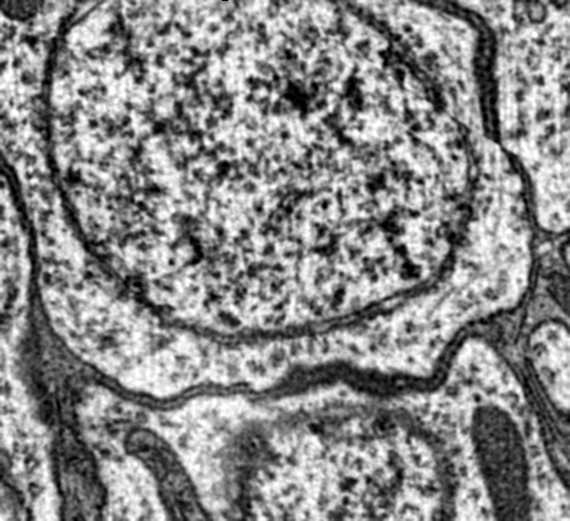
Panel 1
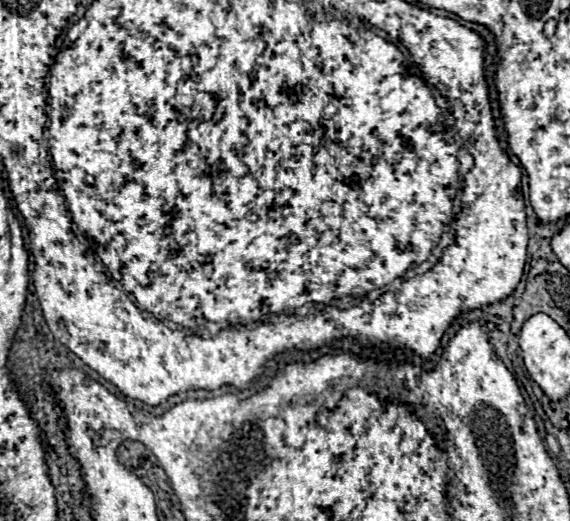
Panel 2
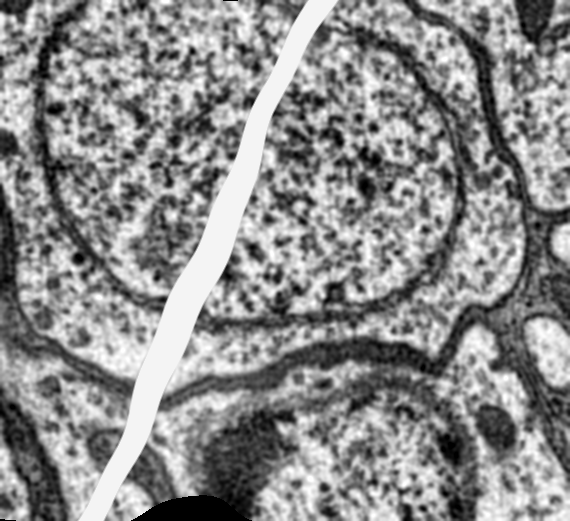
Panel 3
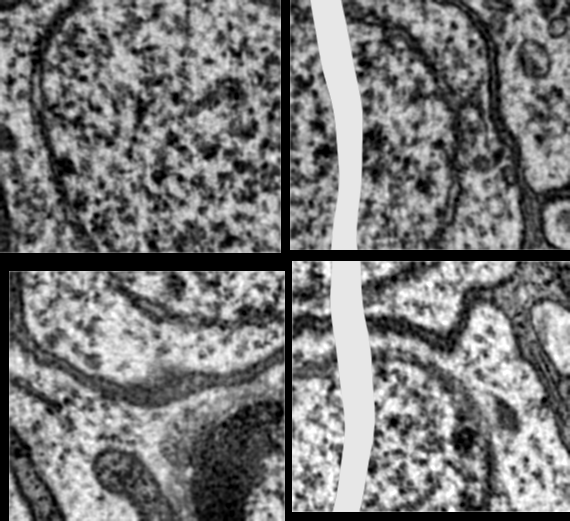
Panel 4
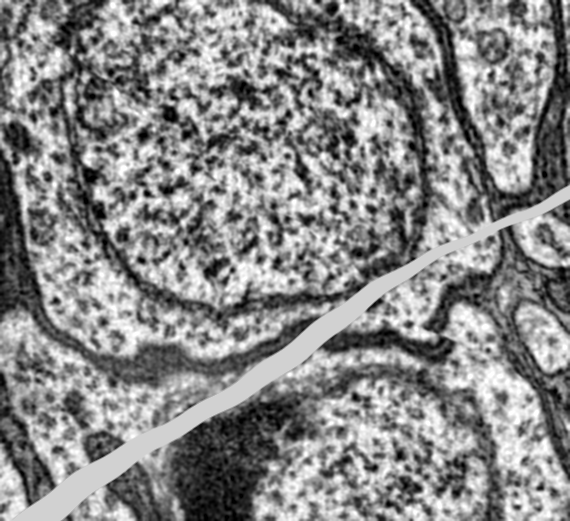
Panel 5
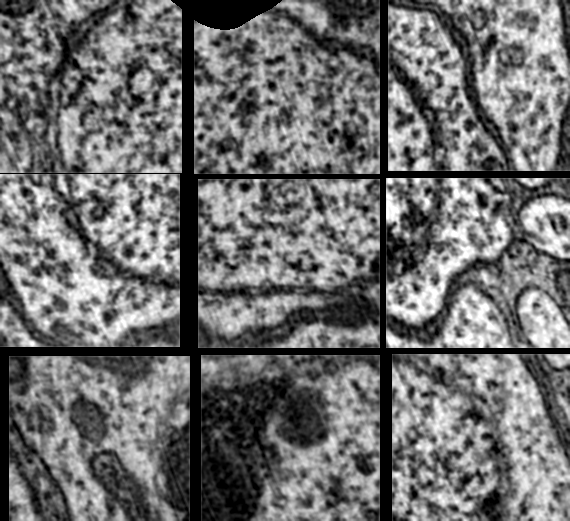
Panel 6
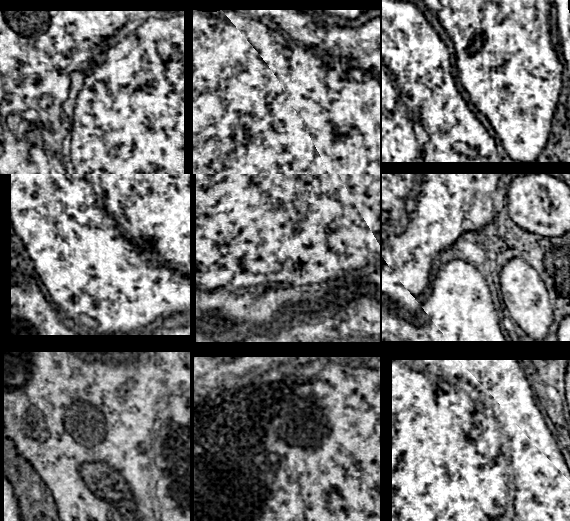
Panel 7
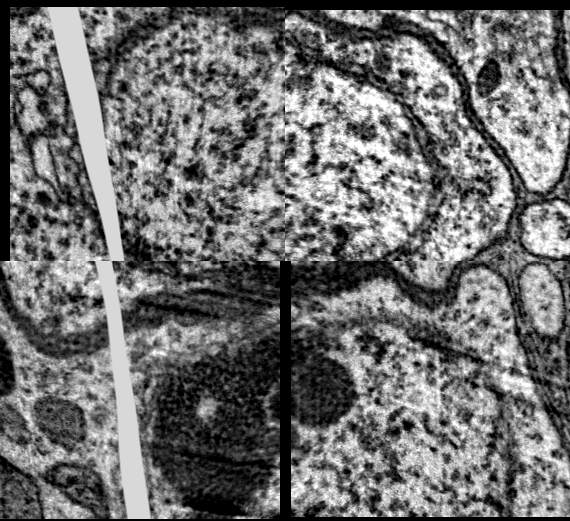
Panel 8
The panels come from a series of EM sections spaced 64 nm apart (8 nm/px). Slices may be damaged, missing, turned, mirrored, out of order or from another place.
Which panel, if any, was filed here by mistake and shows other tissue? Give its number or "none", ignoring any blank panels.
none

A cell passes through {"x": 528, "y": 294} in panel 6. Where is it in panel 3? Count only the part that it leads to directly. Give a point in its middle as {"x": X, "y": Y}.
{"x": 551, "y": 348}

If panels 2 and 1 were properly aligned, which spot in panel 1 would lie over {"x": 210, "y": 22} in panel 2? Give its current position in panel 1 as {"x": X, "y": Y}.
{"x": 213, "y": 30}

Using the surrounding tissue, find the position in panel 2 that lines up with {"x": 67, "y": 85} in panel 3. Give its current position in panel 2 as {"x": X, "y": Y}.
{"x": 78, "y": 90}

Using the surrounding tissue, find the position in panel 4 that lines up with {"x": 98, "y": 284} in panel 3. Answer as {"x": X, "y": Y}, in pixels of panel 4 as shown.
{"x": 111, "y": 303}

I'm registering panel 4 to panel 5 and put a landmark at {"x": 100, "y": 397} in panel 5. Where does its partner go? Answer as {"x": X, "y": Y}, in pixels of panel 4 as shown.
{"x": 98, "y": 414}

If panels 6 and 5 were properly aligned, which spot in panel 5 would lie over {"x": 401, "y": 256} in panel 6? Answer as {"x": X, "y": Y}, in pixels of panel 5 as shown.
{"x": 389, "y": 246}

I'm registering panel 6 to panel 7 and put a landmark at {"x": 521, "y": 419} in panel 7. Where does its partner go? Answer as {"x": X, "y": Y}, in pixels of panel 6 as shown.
{"x": 530, "y": 424}

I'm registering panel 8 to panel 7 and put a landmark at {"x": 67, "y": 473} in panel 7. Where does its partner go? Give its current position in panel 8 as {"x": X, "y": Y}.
{"x": 49, "y": 472}

